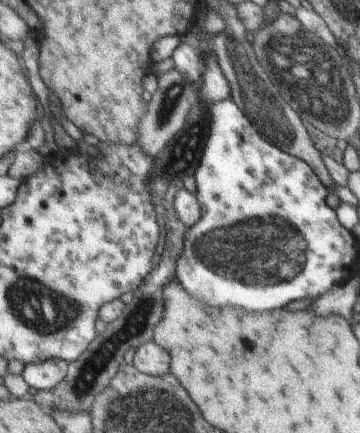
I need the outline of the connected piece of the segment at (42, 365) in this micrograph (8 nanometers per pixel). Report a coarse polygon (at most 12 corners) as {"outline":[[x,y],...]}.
{"outline":[[69,362],[25,364],[29,387],[47,393],[66,377]]}

